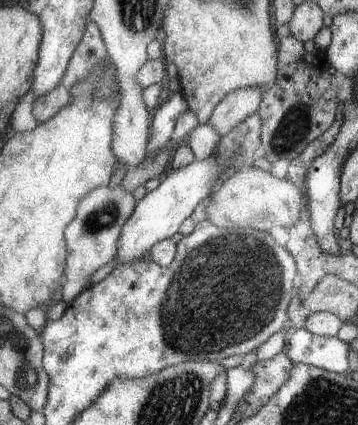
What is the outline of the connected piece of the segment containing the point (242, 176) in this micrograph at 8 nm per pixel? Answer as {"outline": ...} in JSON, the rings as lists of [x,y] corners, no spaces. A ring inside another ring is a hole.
{"outline":[[[261,168],[237,170],[225,178],[221,186],[209,194],[209,203],[205,209],[206,219],[222,229],[255,228],[267,232],[273,226],[291,226],[299,218],[299,208],[305,206],[305,198],[295,184],[283,178],[273,178]],[[269,226],[269,228],[267,228]]]}

